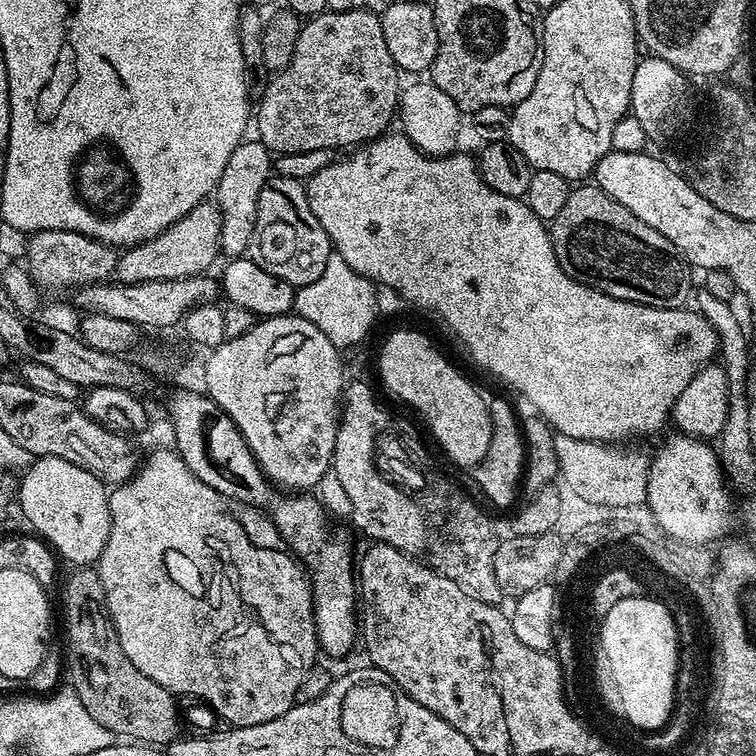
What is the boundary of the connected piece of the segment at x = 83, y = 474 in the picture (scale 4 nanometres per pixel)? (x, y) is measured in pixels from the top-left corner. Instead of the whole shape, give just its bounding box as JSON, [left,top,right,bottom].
[18,456,112,566]

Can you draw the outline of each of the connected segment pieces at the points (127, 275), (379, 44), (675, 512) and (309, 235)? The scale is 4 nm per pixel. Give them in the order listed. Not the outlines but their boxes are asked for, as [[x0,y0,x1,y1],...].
[[115,202,220,284],[254,8,402,156],[650,434,733,540],[254,174,334,286]]

